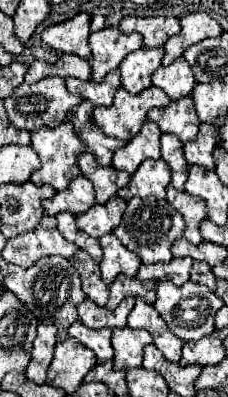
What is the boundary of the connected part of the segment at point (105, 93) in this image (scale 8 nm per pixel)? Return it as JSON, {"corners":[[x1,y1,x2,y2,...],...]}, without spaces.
{"corners":[[112,71,106,75,106,79,102,83,66,79,66,87,68,87,68,91,72,91,74,95,80,95,82,99,94,101,98,107,110,107,114,93,122,87,122,81,120,81,120,71]]}

